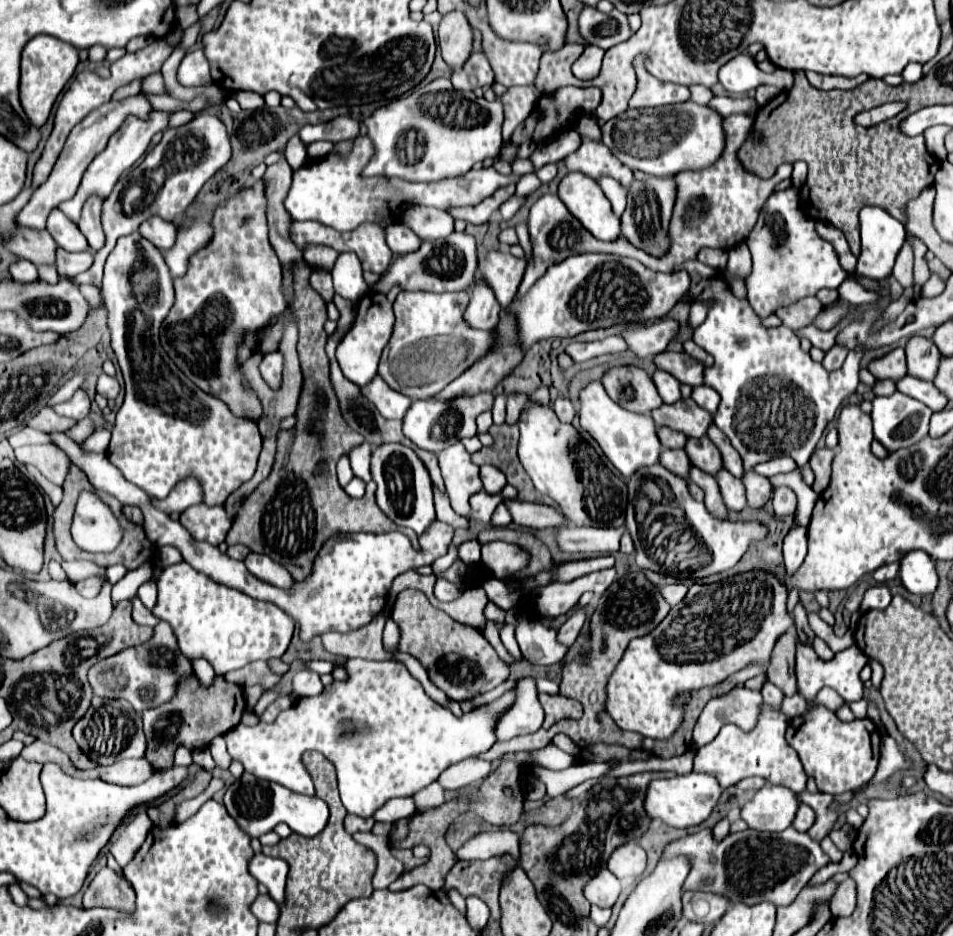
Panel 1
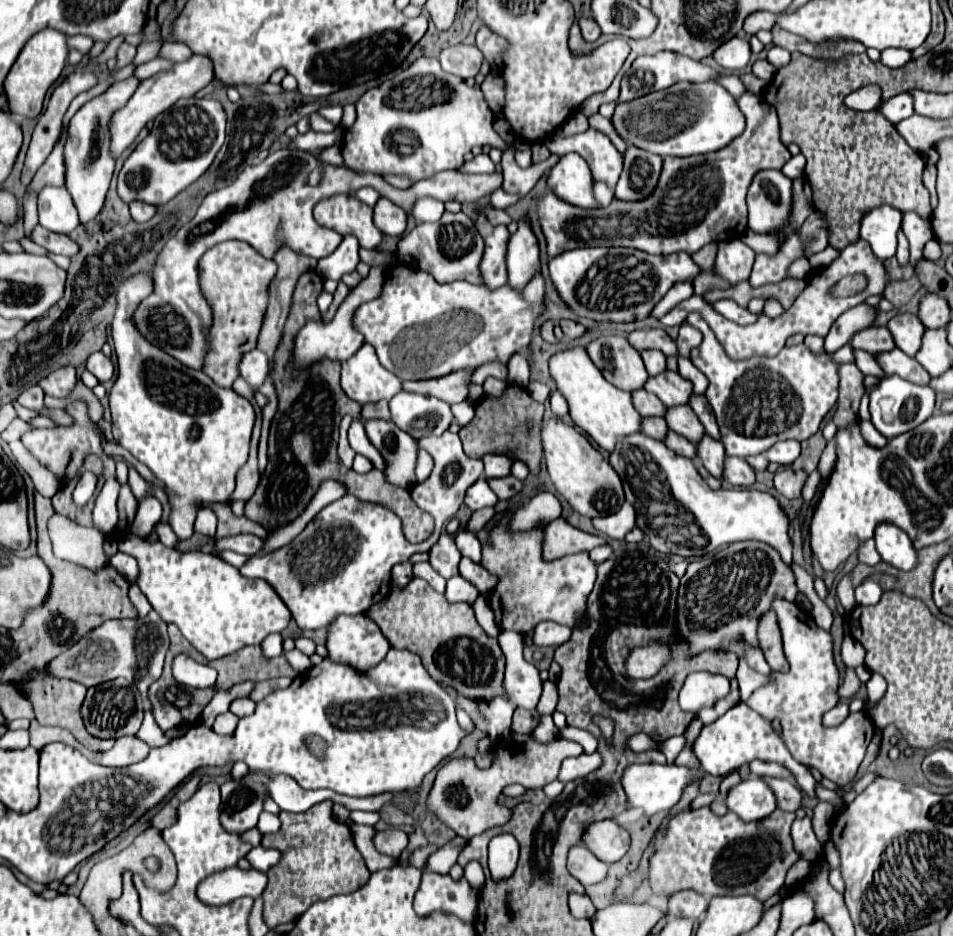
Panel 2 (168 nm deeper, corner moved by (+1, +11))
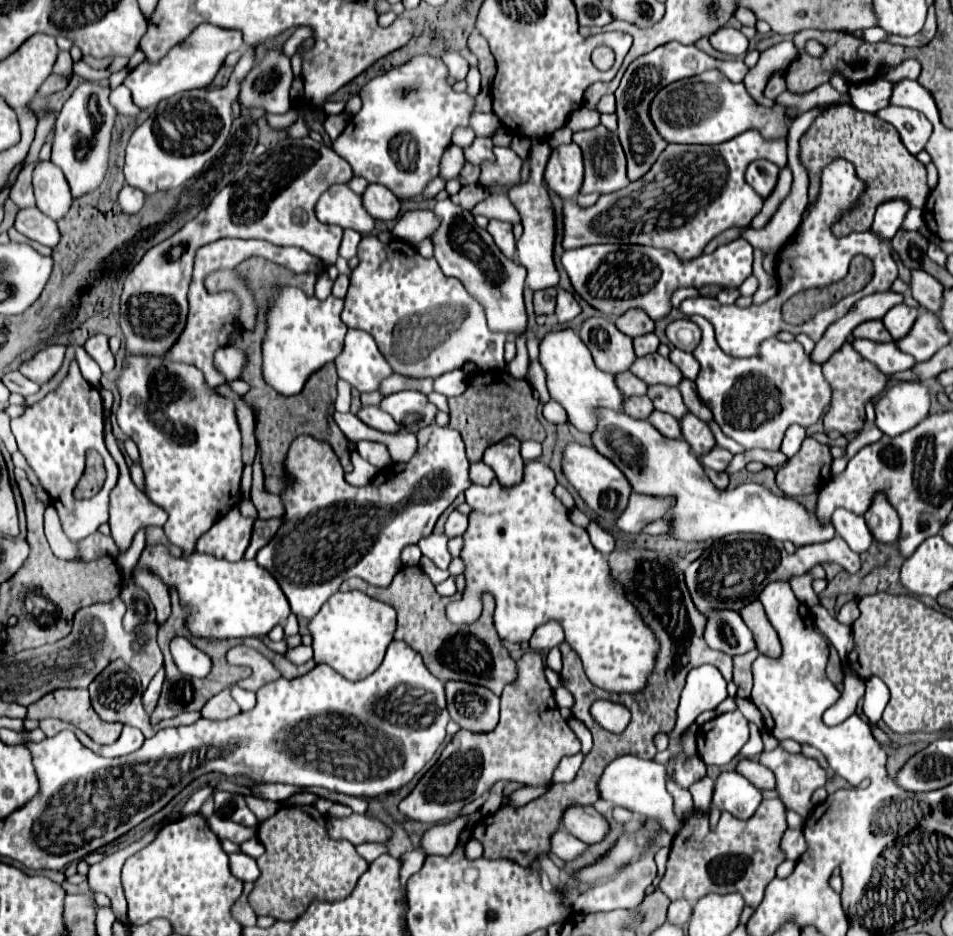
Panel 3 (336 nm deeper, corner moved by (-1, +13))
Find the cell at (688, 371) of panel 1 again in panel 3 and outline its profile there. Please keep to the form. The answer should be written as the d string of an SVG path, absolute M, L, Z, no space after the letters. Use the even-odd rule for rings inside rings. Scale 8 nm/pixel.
M631 308L631 310L627 310L625 314L621 314L617 320L615 320L615 326L623 332L623 334L627 334L627 336L641 336L641 334L645 334L645 332L653 332L653 328L655 328L655 322L649 318L649 316L645 316L645 310L641 310L641 308Z

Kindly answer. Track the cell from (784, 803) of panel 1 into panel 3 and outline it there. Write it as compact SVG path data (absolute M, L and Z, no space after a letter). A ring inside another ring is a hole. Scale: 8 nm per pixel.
M721 772L713 786L711 806L731 812L735 818L747 820L759 808L761 792L737 772Z

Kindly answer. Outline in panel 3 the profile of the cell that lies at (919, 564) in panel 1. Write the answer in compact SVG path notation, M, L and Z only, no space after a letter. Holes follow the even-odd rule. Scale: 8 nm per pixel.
M877 492L877 496L873 496L869 510L865 512L865 520L867 526L871 530L871 534L885 542L885 544L895 544L897 536L899 536L899 516L897 510L889 504L887 496L883 492Z

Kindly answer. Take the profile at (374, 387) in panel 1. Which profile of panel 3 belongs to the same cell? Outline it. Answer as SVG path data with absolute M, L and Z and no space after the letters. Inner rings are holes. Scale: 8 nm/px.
M347 330L345 348L335 358L337 372L359 392L373 392L377 384L393 374L391 366L379 352L373 336L365 330Z

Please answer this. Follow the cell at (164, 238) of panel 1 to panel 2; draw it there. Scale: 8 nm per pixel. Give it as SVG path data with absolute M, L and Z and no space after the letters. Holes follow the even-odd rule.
M131 202L129 208L131 208L131 216L135 222L149 222L157 212L155 206L145 204L145 202Z

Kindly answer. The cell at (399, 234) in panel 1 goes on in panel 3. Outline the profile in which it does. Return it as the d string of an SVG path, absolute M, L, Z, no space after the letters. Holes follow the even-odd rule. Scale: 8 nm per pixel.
M369 184L363 192L363 208L379 220L395 220L399 216L397 196L383 184Z

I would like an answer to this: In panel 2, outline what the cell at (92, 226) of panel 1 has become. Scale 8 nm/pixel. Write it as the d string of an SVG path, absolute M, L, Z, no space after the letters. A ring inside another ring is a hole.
M127 78L121 82L115 82L105 94L87 102L69 122L71 138L67 140L67 150L65 150L65 158L67 158L67 182L65 182L65 186L73 198L77 212L79 212L81 224L95 220L95 216L101 212L103 202L105 202L105 194L109 190L109 182L113 176L115 160L109 154L107 120L111 118L111 114L115 110L119 110L131 98L131 94L137 90L139 82L141 80L137 80L137 78Z

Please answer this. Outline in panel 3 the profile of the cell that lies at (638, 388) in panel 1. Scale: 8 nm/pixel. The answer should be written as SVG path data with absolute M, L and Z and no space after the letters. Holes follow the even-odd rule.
M603 316L587 318L579 332L585 346L591 350L593 360L599 370L609 374L619 374L629 370L637 358L633 352L631 338L615 328L615 324Z

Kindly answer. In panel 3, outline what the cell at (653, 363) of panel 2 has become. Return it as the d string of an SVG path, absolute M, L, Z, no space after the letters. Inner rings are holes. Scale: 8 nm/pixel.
M653 332L633 338L633 350L635 350L637 356L653 354L653 352L657 352L657 346L659 346L659 338Z

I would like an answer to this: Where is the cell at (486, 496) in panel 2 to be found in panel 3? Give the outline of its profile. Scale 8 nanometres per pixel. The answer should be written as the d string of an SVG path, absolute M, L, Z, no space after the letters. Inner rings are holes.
M531 460L524 466L522 481L514 487L505 488L495 478L489 486L469 486L465 490L471 514L461 548L461 560L465 564L463 594L469 592L479 598L483 592L491 592L495 596L493 620L501 640L527 642L537 626L555 620L561 624L565 642L579 654L583 670L595 686L617 694L641 692L653 672L659 640L643 622L633 602L627 600L621 582L611 576L609 562L593 548L587 530L569 520L569 510L553 494L555 484L553 470L539 460Z

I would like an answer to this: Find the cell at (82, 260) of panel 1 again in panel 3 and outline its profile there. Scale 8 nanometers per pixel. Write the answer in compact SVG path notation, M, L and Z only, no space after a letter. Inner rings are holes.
M39 208L19 210L13 226L23 236L27 236L31 240L37 240L37 242L41 242L45 246L51 246L51 248L59 240L59 228L57 228L57 224L49 216L45 216L43 212L39 212Z

